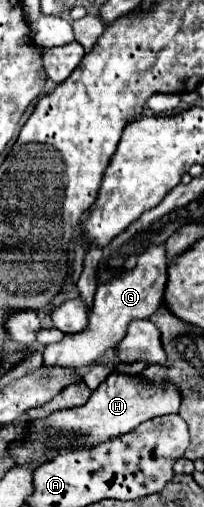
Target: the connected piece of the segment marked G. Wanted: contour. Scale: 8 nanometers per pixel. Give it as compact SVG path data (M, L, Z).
M152 245L148 253L140 255L138 265L112 279L108 285L100 285L94 295L94 305L92 305L92 317L90 323L92 327L86 327L80 333L64 335L62 341L46 345L44 349L44 367L66 367L72 371L96 365L98 359L112 347L118 347L118 343L126 337L126 329L130 321L134 319L150 319L152 313L158 311L162 305L162 291L166 285L166 253L164 245Z

